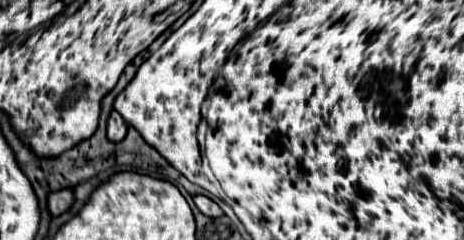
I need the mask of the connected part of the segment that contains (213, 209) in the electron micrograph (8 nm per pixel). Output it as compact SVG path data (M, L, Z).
M195 195L193 201L195 201L195 205L199 207L199 211L201 211L203 215L207 215L207 217L219 217L219 215L223 215L223 209L221 209L213 199L209 199L209 197L205 197L205 195Z

